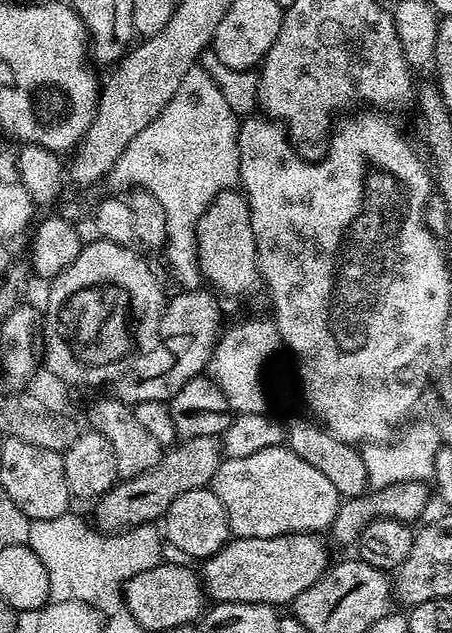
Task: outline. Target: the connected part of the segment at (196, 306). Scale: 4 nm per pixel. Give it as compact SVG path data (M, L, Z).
M180 290L176 297L169 299L164 306L166 317L166 348L172 355L172 365L165 372L157 376L148 376L145 380L136 380L131 384L128 378L121 378L111 385L111 395L121 400L123 404L133 406L142 402L171 402L194 377L201 375L207 369L208 361L212 359L212 352L216 349L216 341L222 335L220 324L220 304L211 291Z

